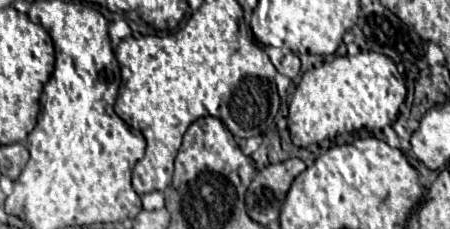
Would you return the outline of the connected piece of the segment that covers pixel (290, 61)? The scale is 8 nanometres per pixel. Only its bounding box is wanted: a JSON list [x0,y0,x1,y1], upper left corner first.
[279,52,300,79]

